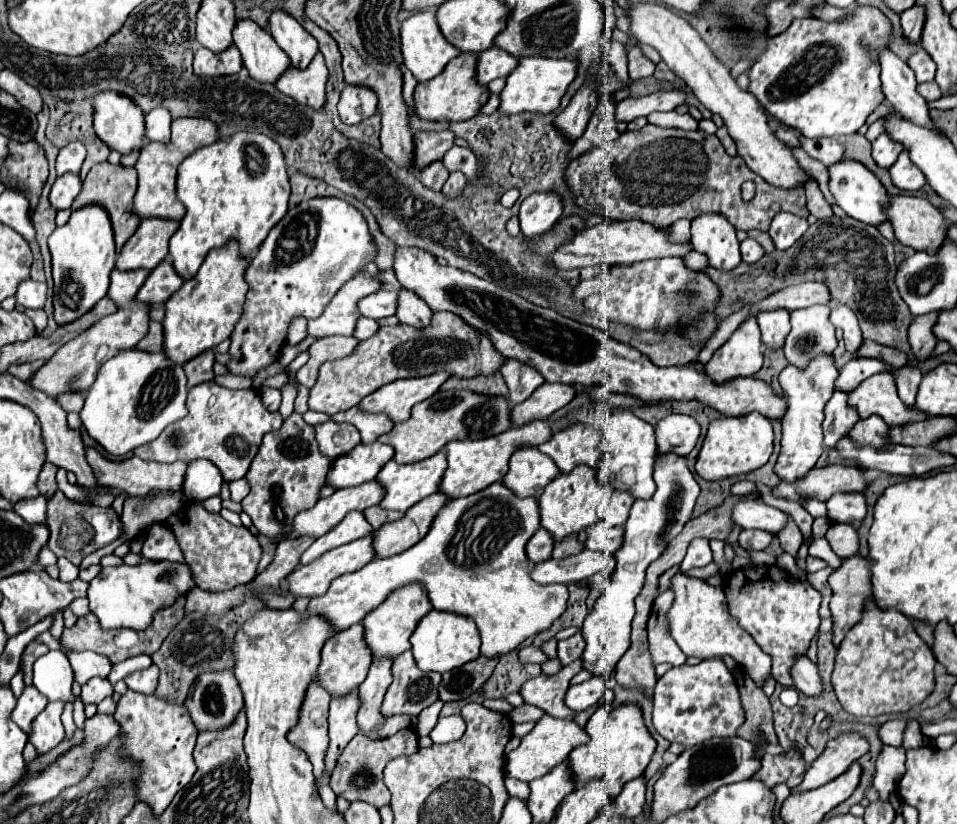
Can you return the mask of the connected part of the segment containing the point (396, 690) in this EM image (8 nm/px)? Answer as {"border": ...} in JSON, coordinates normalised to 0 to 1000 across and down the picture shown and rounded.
{"border":[[[422,790],[410,807],[412,826],[403,839],[399,865],[414,868],[424,865],[435,870],[443,858],[458,848],[460,817],[443,817],[435,809],[431,790]]]}

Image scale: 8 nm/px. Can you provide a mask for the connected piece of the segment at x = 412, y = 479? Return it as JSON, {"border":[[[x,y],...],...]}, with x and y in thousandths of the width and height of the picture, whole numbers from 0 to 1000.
{"border":[[[464,545],[458,547],[456,552],[451,552],[449,557],[443,557],[443,559],[437,559],[437,562],[431,562],[431,564],[416,564],[412,559],[405,559],[393,584],[401,591],[401,606],[397,608],[397,615],[401,618],[408,618],[408,620],[426,620],[431,613],[435,613],[439,606],[451,601],[454,596],[458,596],[458,586],[462,581],[462,574],[466,569],[466,552],[464,552]]]}

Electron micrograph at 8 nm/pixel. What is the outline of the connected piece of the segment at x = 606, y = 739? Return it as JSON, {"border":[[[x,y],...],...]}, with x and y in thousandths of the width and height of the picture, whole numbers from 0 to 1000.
{"border":[[[654,853],[646,860],[639,859],[637,854],[626,857],[610,885],[617,892],[617,899],[612,904],[602,907],[596,914],[596,919],[594,919],[596,945],[602,953],[617,950],[619,945],[629,945],[629,948],[633,948],[633,953],[637,958],[637,967],[642,972],[644,965],[650,960],[650,953],[656,945],[662,945],[673,938],[673,933],[679,926],[679,919],[685,909],[685,899],[679,894],[669,860],[658,853]]]}

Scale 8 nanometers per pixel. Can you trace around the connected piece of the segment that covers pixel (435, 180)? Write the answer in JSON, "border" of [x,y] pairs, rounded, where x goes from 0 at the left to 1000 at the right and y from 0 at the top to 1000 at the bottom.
{"border":[[[456,195],[456,198],[449,198],[447,203],[443,203],[443,208],[439,208],[437,215],[445,227],[460,232],[462,225],[466,222],[466,217],[468,217],[468,205],[464,203],[462,195]]]}

